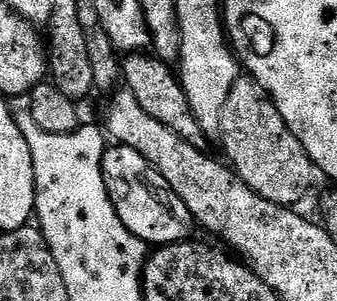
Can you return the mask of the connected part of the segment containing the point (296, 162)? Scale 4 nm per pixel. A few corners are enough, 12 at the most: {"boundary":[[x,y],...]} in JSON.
{"boundary":[[239,76],[220,142],[277,205],[314,189],[314,160],[264,87]]}

